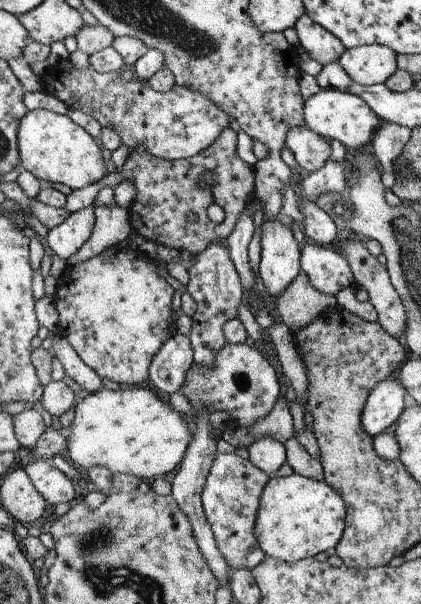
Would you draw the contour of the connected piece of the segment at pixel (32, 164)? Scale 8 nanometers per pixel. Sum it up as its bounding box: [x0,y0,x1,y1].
[16,109,105,190]

